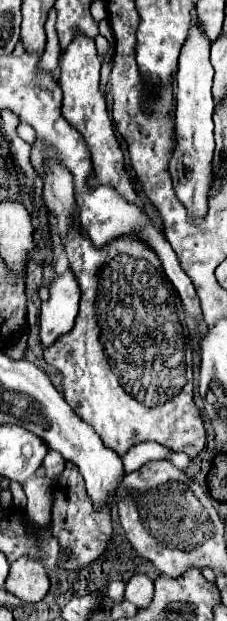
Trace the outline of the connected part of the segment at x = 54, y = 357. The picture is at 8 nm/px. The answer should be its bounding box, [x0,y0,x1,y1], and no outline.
[44,228,206,458]

